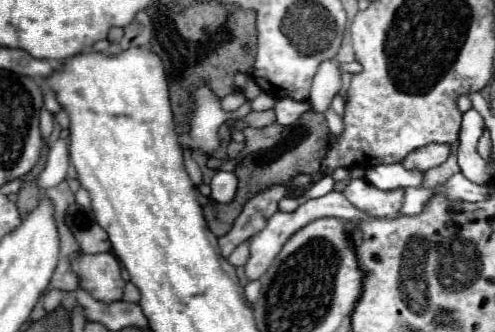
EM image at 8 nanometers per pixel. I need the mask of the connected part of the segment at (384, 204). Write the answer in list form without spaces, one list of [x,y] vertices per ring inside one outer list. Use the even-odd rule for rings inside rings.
[[[353,179],[343,194],[363,213],[371,217],[399,217],[399,209],[403,205],[403,189],[381,191],[371,187],[367,179]]]

